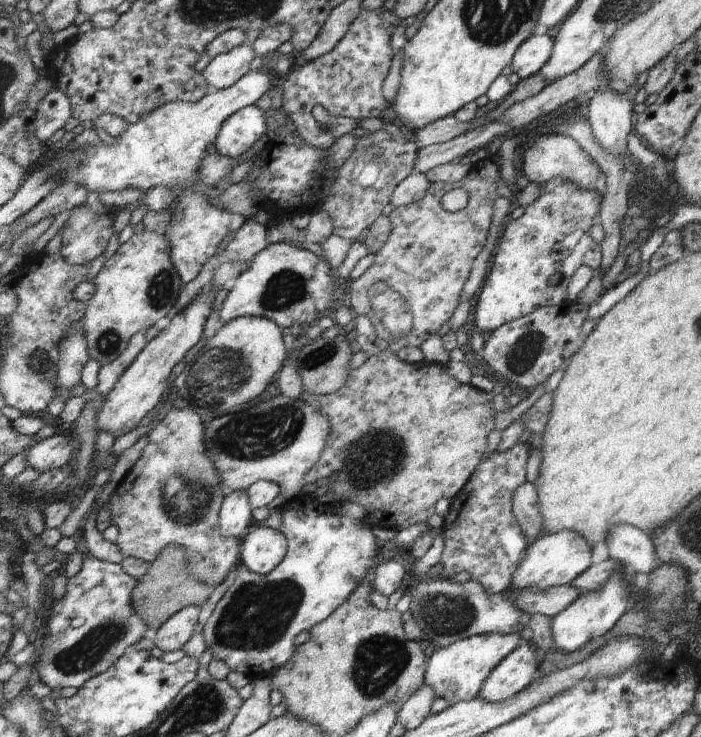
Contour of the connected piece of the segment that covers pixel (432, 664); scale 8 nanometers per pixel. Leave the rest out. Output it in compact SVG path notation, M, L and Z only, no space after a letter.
M521 631L512 633L483 633L482 635L473 635L472 637L460 640L451 646L442 648L434 652L427 661L426 666L426 684L434 688L436 694L447 701L448 708L467 702L480 696L483 685L487 677L509 656L519 644L523 642Z

